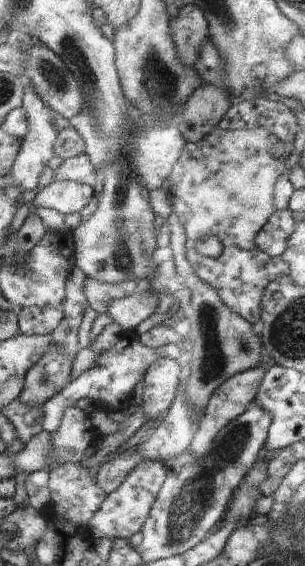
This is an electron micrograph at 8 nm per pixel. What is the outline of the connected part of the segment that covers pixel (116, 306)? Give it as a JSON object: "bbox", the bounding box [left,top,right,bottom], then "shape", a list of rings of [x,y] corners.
{"bbox":[107,292,172,333],"shape":[[[146,292],[146,296],[128,296],[112,300],[107,306],[107,315],[119,324],[124,333],[133,333],[138,325],[154,312],[166,313],[172,306],[172,294],[164,294],[160,299]]]}

